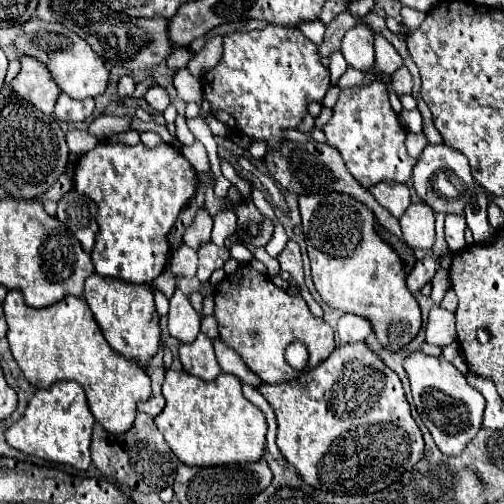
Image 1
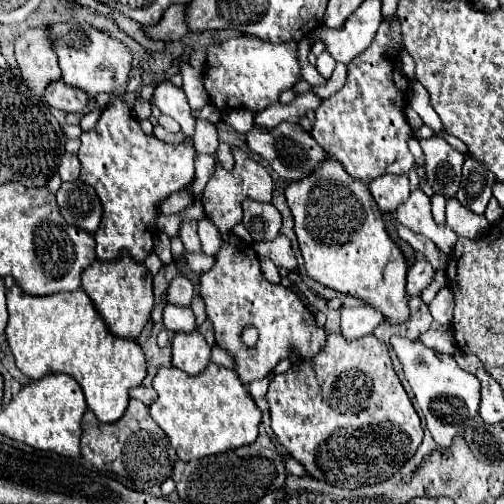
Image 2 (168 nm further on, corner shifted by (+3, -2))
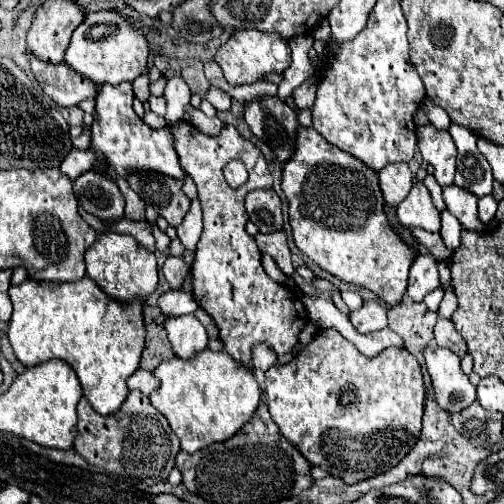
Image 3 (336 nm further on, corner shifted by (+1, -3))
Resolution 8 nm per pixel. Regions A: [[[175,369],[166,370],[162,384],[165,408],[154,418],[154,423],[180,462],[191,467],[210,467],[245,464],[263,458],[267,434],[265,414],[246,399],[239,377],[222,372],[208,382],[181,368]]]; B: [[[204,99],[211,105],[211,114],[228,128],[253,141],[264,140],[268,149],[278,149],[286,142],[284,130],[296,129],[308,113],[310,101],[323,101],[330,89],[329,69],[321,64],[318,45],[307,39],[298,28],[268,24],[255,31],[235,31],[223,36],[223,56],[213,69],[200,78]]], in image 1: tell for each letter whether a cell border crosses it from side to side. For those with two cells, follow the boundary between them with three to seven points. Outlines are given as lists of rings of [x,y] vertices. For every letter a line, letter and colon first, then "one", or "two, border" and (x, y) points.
A: one
B: one

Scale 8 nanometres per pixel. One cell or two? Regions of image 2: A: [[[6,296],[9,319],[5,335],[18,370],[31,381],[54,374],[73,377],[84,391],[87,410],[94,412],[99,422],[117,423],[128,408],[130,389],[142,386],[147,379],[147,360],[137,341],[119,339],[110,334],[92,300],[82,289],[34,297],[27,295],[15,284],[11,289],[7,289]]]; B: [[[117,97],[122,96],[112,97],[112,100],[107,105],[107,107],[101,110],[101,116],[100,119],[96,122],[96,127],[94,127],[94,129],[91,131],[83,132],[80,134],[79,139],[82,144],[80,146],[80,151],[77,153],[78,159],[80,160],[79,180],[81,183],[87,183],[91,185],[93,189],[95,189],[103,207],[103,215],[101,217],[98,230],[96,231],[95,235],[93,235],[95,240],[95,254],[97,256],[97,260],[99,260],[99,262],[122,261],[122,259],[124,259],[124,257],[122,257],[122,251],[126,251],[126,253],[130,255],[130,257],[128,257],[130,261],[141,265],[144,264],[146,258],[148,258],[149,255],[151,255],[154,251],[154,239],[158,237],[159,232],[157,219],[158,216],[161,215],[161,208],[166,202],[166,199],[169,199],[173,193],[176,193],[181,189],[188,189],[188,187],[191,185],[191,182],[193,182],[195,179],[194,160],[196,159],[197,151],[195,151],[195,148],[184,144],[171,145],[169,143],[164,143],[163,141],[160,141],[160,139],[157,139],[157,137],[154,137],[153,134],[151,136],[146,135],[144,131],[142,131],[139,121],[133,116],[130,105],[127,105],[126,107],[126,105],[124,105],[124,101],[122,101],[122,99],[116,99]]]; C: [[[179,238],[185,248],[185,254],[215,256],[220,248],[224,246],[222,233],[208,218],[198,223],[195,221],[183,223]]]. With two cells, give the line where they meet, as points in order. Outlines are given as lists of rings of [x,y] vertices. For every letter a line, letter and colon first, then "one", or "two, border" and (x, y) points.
A: one
B: one
C: two, border (198, 223), (198, 238), (203, 253)

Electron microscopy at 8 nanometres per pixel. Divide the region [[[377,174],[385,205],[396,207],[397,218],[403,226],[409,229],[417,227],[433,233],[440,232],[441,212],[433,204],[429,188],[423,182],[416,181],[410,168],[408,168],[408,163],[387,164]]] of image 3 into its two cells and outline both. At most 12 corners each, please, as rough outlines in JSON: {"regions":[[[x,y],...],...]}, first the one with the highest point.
{"regions":[[[408,163],[377,174],[385,205],[406,199],[416,181]],[[415,181],[396,207],[406,228],[440,232],[441,212]]]}

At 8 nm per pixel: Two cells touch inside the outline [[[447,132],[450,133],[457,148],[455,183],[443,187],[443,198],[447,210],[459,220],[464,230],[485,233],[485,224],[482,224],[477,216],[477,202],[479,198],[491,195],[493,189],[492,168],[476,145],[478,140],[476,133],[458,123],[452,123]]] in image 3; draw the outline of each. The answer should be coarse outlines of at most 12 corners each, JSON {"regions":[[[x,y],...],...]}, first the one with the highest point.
{"regions":[[[458,123],[455,184],[478,199],[491,195],[493,172],[478,135]],[[453,183],[443,187],[447,210],[466,231],[485,233],[478,197]]]}

